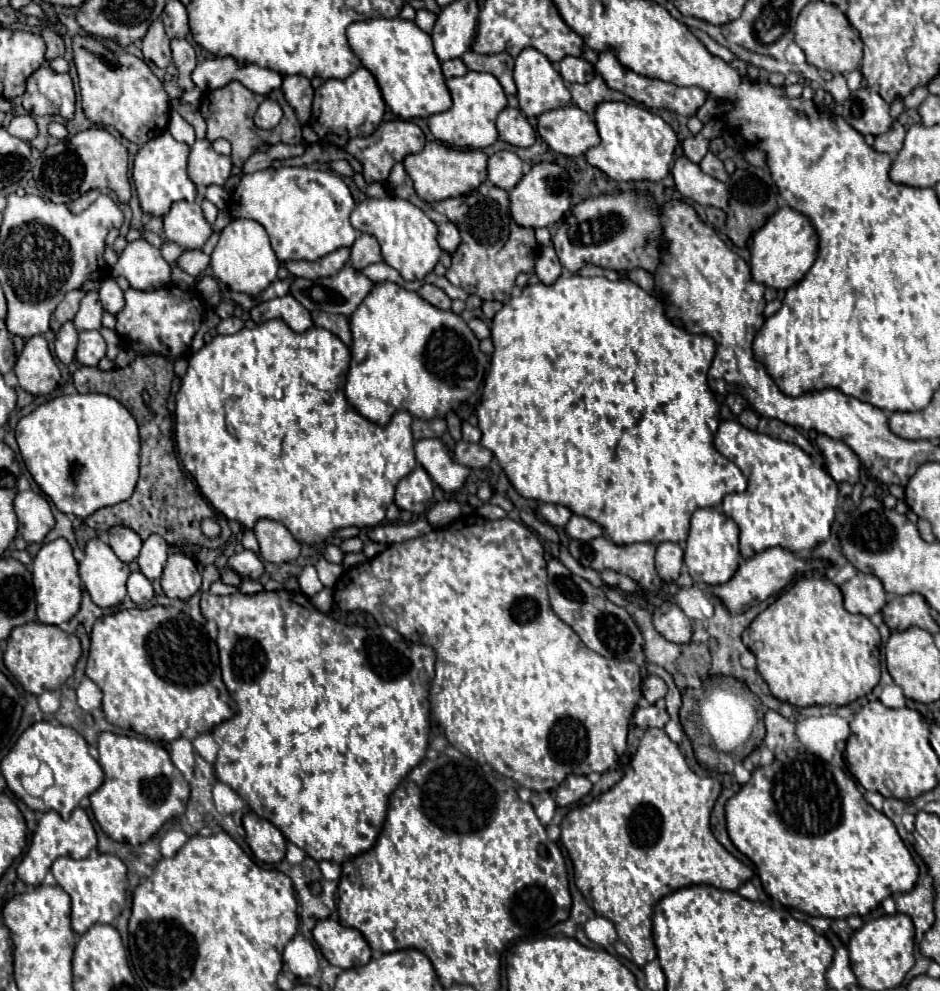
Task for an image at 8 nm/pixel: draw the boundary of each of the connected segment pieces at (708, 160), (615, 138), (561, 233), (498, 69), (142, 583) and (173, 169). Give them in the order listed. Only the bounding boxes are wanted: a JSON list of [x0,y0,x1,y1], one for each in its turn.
[[700,152,730,182],[586,102,678,180],[552,192,662,272],[462,52,516,94],[128,572,154,606],[132,130,196,216]]

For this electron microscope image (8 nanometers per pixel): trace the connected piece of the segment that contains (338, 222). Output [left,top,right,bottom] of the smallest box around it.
[230,166,356,260]

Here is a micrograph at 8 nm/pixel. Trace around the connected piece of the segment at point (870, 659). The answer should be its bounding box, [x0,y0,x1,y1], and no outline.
[742,578,880,706]

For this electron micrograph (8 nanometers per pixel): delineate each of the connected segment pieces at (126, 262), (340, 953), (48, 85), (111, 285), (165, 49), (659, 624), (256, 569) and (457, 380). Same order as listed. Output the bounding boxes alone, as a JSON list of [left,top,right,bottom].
[[110,240,170,290],[314,920,372,968],[22,66,74,120],[100,278,124,314],[142,20,172,68],[654,602,692,644],[230,550,264,580],[346,282,490,426]]

